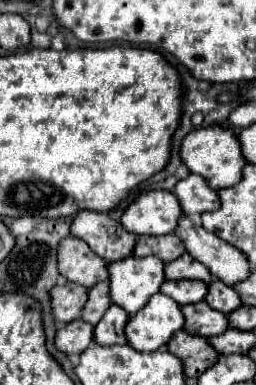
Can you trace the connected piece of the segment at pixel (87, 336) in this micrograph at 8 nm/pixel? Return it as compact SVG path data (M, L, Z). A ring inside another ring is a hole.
M75 319L67 323L55 335L55 347L67 355L81 353L91 343L93 343L93 327L89 323L83 323L83 319Z

